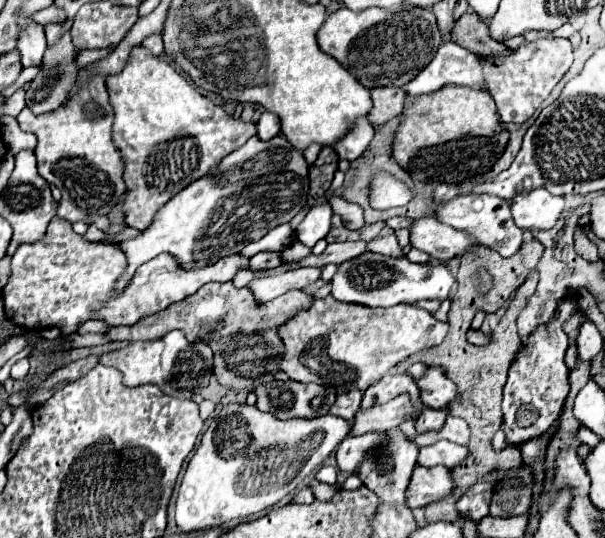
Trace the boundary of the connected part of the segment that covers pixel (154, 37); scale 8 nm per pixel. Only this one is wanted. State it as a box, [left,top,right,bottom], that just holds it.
[143,34,163,56]

